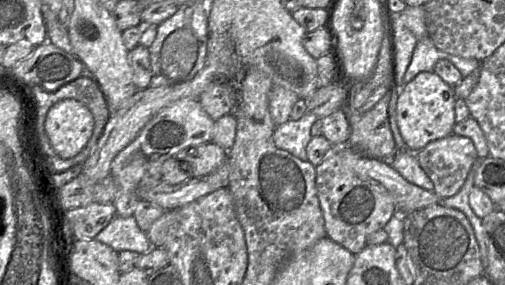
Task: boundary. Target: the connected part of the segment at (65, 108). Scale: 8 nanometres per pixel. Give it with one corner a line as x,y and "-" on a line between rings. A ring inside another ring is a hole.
64,99
48,110
44,129
56,154
63,158
78,155
90,140
94,117
88,107
75,99

